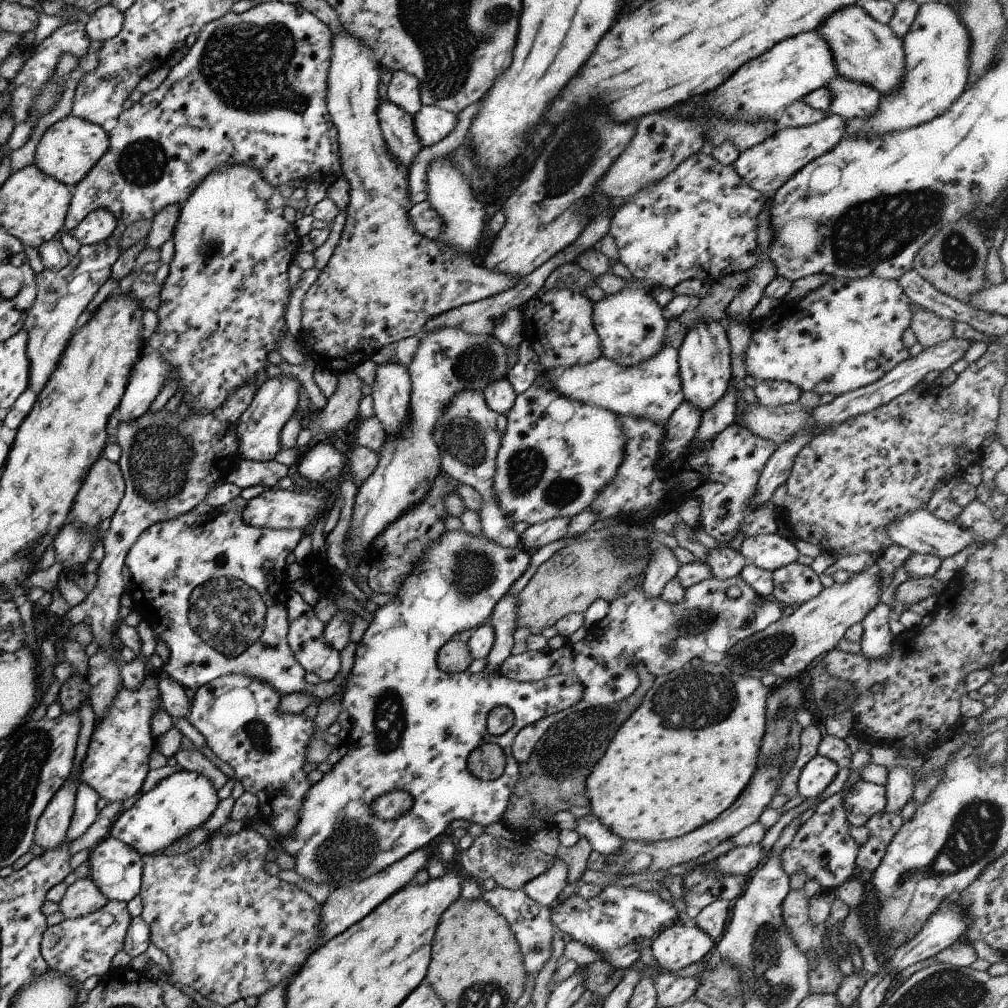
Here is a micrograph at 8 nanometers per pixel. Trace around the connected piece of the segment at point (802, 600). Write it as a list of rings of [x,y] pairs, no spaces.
[[[797,561],[776,570],[772,574],[773,595],[771,599],[780,606],[798,608],[822,593],[819,575],[811,566]]]

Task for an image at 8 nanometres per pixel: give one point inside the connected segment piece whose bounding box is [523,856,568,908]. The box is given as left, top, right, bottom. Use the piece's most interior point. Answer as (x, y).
(545, 889)

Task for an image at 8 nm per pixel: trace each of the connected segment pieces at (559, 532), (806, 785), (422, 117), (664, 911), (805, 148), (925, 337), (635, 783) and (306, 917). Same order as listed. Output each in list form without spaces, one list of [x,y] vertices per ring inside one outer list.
[[[557,517],[542,523],[535,523],[520,536],[521,546],[530,554],[538,551],[541,547],[565,538],[568,534],[568,517]]]
[[[816,754],[801,771],[798,782],[803,798],[816,798],[836,778],[840,768],[827,757]]]
[[[423,105],[413,118],[416,135],[424,147],[432,146],[446,138],[458,122],[456,114],[435,105]]]
[[[610,884],[603,888],[595,898],[584,899],[578,894],[572,894],[563,904],[560,904],[552,912],[552,923],[565,934],[569,934],[573,941],[584,944],[587,948],[598,952],[604,962],[612,969],[628,970],[632,964],[641,958],[642,943],[647,938],[656,939],[663,931],[670,929],[679,922],[679,913],[672,902],[666,902],[660,898],[658,892],[638,890],[636,887],[624,887]]]
[[[828,113],[818,123],[802,127],[779,127],[777,132],[761,144],[742,151],[735,161],[734,168],[747,186],[762,195],[773,197],[791,177],[808,163],[827,154],[845,136],[847,122],[839,115]]]
[[[921,307],[914,312],[909,325],[914,331],[918,343],[928,349],[954,337],[955,322]]]
[[[687,663],[683,668],[656,678],[653,684],[654,686],[644,696],[640,708],[621,725],[617,731],[618,734],[611,741],[612,744],[609,745],[604,757],[597,763],[586,783],[586,796],[592,807],[591,815],[595,815],[600,823],[603,823],[613,834],[624,841],[652,843],[674,839],[688,835],[690,832],[713,822],[722,812],[730,808],[749,786],[759,764],[759,755],[767,730],[767,701],[771,690],[762,684],[760,678],[735,674],[725,663],[716,665],[709,663],[708,666],[700,666],[699,668],[694,668],[692,664]]]
[[[246,828],[238,832],[238,834],[230,834],[230,836],[226,836],[226,834],[222,834],[222,832],[217,830],[198,847],[192,848],[186,854],[180,856],[165,856],[162,852],[160,854],[141,856],[143,874],[138,896],[141,899],[143,910],[140,917],[151,929],[151,944],[156,945],[158,949],[162,950],[170,958],[172,964],[170,978],[172,981],[191,986],[196,991],[199,991],[202,996],[210,999],[214,1005],[227,1007],[240,999],[245,1000],[249,996],[259,998],[270,987],[280,983],[283,979],[292,978],[298,974],[307,958],[318,948],[315,946],[315,943],[321,935],[319,918],[321,905],[299,887],[291,883],[285,883],[279,876],[272,876],[272,874],[268,874],[264,870],[267,863],[266,855],[273,847],[275,847],[275,844],[271,843],[270,840],[266,840],[253,829]]]

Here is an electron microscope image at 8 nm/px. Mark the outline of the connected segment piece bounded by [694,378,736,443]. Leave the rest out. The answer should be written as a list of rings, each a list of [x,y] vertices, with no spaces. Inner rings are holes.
[[[731,378],[728,393],[701,416],[701,424],[697,436],[694,438],[696,443],[714,439],[715,436],[736,422],[736,394],[732,383]]]

